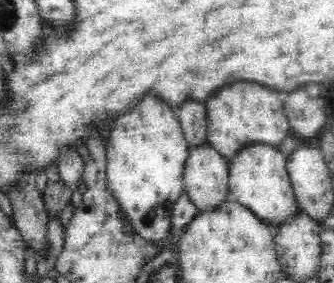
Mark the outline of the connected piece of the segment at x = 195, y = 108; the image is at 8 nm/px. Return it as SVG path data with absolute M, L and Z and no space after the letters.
M184 101L176 114L189 146L206 144L206 105L200 101Z

